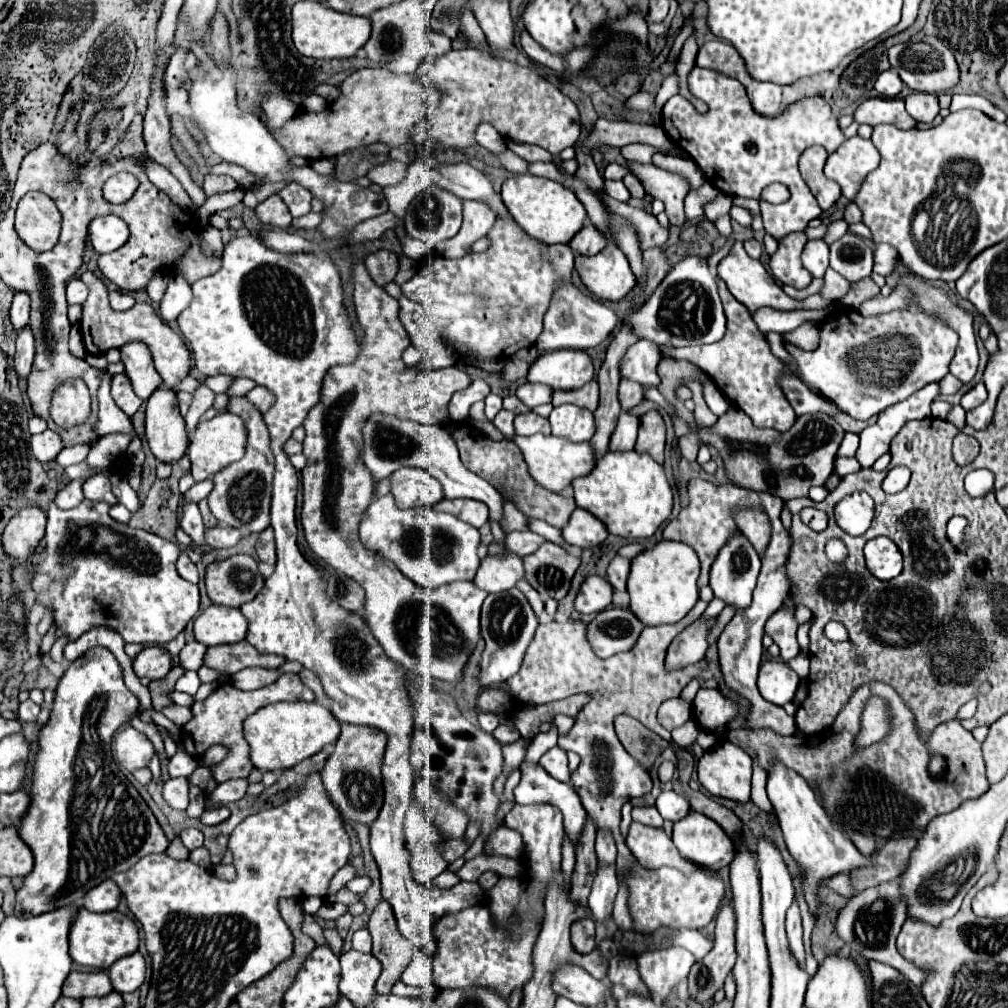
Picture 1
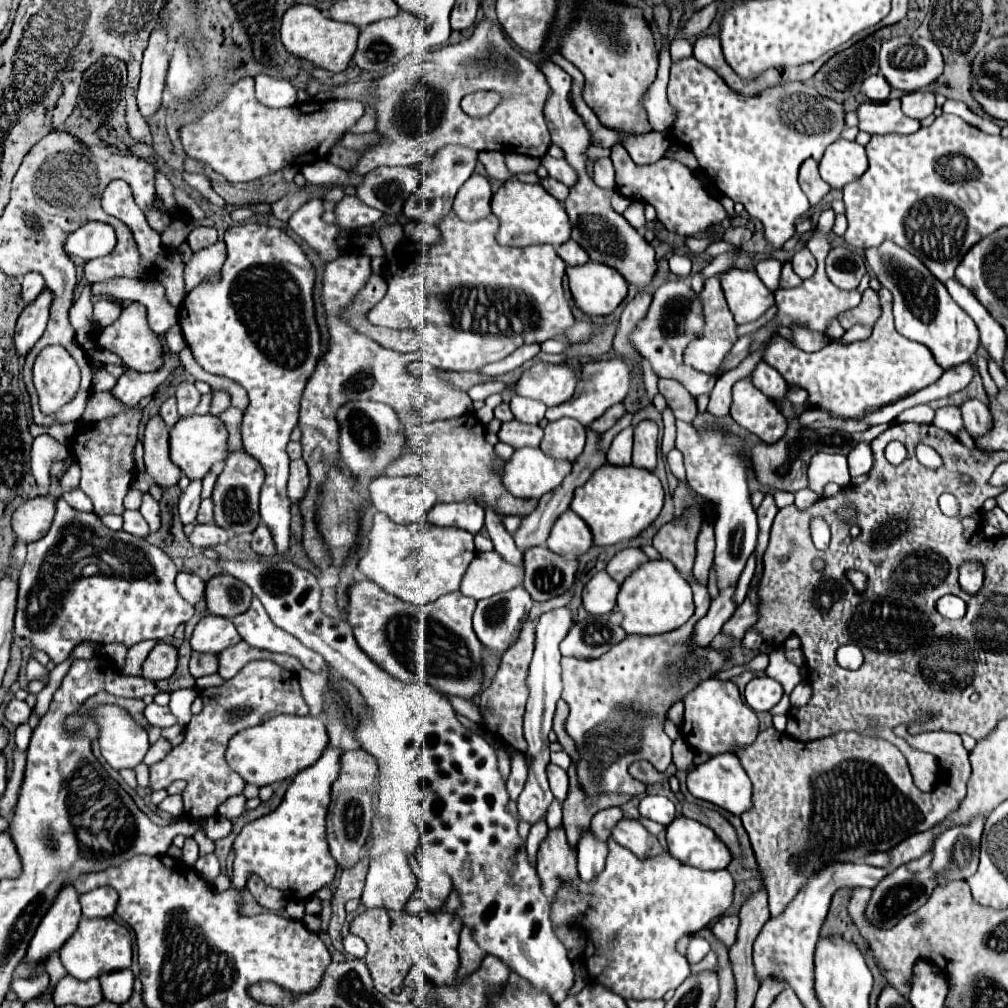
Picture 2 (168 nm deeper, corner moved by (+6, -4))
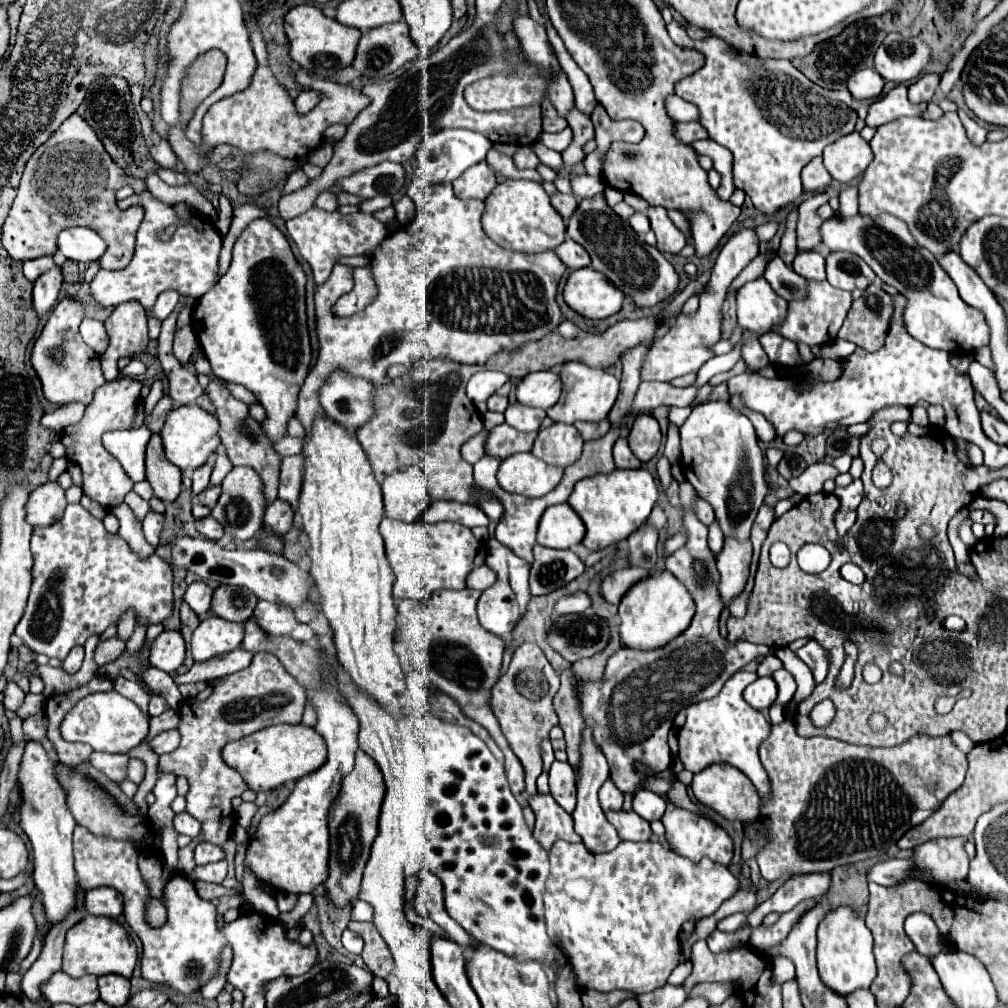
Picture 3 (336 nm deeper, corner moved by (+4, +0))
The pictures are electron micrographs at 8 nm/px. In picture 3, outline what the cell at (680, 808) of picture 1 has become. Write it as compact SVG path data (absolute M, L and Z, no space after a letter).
M641 789L641 791L635 793L633 809L635 809L635 813L639 813L643 819L655 821L655 819L661 819L661 817L663 817L663 813L665 813L665 809L667 809L667 801L665 801L661 795L653 793L653 791Z

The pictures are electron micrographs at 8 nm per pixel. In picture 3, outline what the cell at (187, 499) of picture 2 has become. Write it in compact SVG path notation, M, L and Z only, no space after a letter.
M203 465L193 473L193 485L191 485L193 495L197 495L197 493L201 493L201 491L205 491L209 487L209 475L211 475L209 465Z

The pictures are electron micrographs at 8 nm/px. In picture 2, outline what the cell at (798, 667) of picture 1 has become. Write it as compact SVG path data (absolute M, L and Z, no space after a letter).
M781 649L771 651L769 659L771 661L769 661L769 667L765 669L765 675L773 677L775 681L779 681L783 691L789 695L793 691L793 687L803 681L801 675L799 675L799 667L793 665L791 661L787 661L785 653Z

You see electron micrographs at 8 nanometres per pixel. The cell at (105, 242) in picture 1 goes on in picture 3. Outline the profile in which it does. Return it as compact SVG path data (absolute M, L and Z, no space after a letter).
M71 227L59 233L59 251L73 261L97 261L103 257L107 245L89 227Z

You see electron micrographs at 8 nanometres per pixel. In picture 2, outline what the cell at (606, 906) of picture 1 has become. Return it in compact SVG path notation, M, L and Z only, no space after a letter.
M591 827L585 829L577 843L577 855L579 855L579 877L585 881L591 881L599 871L603 871L605 859L607 859L609 847L605 841L599 841Z

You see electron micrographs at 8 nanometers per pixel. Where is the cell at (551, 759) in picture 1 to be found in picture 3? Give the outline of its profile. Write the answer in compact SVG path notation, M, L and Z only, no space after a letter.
M553 761L549 771L549 787L553 799L567 811L573 813L575 809L575 775L569 763Z

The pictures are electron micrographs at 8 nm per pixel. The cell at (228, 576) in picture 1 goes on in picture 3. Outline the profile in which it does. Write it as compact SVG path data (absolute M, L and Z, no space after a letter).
M219 585L213 591L211 609L217 617L237 621L237 623L245 623L251 617L257 601L259 599L253 597L253 593L249 593L249 589L245 589L245 587Z

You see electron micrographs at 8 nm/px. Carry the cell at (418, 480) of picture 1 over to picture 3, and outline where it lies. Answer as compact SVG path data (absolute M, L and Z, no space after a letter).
M409 467L391 473L381 483L381 491L385 515L407 523L417 521L433 501L427 477L421 473L421 467Z

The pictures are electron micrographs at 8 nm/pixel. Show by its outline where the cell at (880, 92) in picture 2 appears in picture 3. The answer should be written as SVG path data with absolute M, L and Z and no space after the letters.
M863 69L849 77L847 85L855 99L877 99L883 91L885 79L875 69Z

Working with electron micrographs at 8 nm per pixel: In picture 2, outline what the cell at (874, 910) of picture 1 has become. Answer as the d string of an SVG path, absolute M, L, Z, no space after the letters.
M927 851L923 857L899 865L893 873L881 879L879 885L873 889L873 897L865 913L867 919L881 929L889 929L891 925L895 925L895 921L899 921L899 917L905 917L907 913L919 909L919 905L923 905L923 901L927 901L931 891L937 887L937 875L931 869L931 861L933 861L933 853Z

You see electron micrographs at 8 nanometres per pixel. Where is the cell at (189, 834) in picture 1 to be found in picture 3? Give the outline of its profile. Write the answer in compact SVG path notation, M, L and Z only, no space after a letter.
M201 843L195 847L195 863L197 865L207 865L207 863L213 863L213 861L219 861L223 859L223 849L213 845L213 843Z

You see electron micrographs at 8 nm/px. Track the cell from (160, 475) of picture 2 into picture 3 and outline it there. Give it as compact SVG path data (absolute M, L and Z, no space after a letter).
M153 433L149 439L145 473L147 473L147 481L153 487L155 497L163 501L177 499L181 491L181 469L177 469L171 461L167 461L159 433Z

